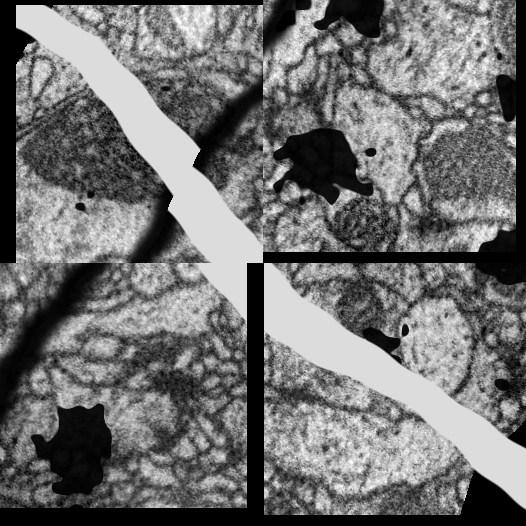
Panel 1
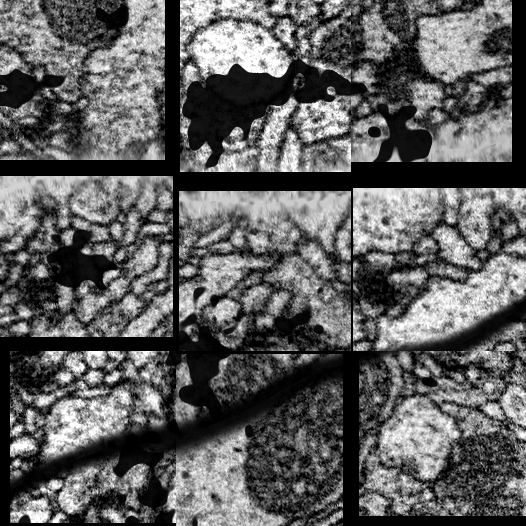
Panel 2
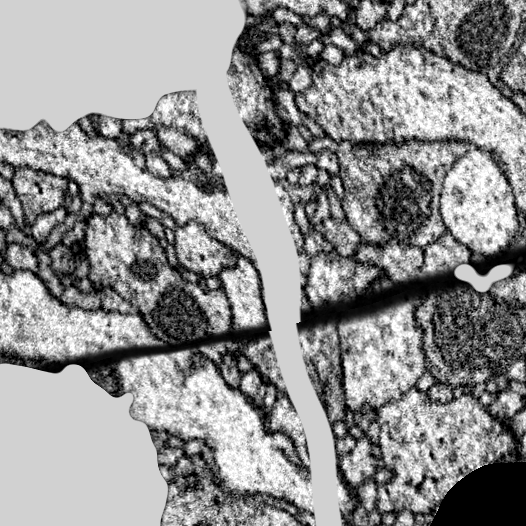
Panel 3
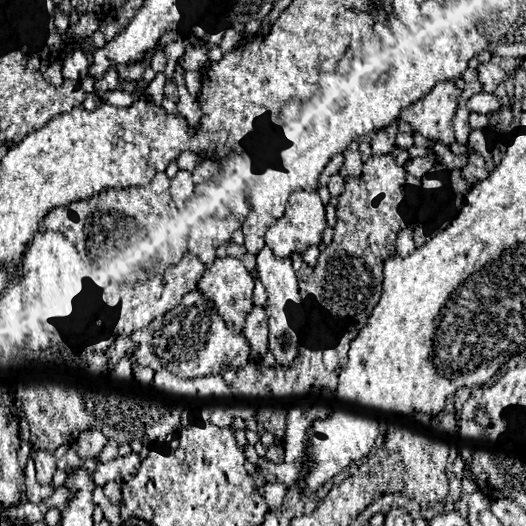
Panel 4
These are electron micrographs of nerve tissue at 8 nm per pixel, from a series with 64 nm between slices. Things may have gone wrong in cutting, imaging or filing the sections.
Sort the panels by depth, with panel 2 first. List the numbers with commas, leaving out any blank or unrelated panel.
2, 1, 3, 4

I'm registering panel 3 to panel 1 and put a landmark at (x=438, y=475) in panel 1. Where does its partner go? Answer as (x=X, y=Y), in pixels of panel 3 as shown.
(x=511, y=92)

